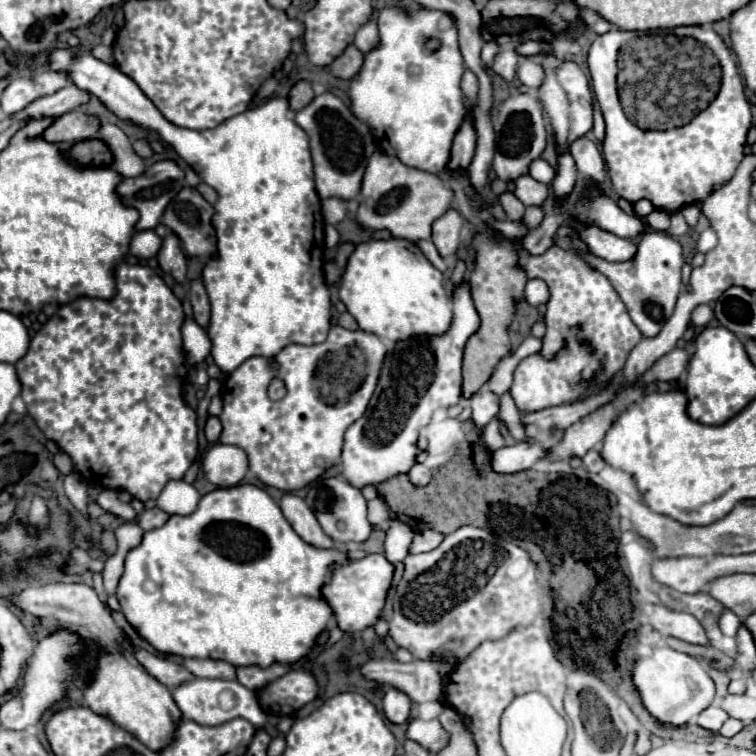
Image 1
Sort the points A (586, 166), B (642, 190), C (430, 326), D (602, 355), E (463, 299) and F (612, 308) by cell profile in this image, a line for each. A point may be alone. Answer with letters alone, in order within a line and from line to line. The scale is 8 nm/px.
A
B
C
D F
E

